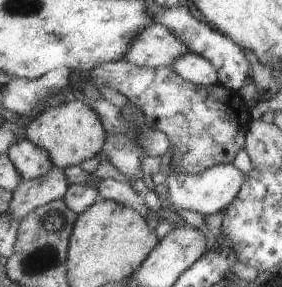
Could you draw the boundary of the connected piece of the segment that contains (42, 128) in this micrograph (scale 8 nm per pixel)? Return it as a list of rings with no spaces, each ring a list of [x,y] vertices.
[[[75,96],[44,110],[30,122],[25,135],[34,144],[50,152],[55,166],[66,168],[68,171],[102,152],[108,140],[105,125],[102,124],[102,118],[98,116],[98,112],[94,112],[94,108],[86,104],[86,99]]]

